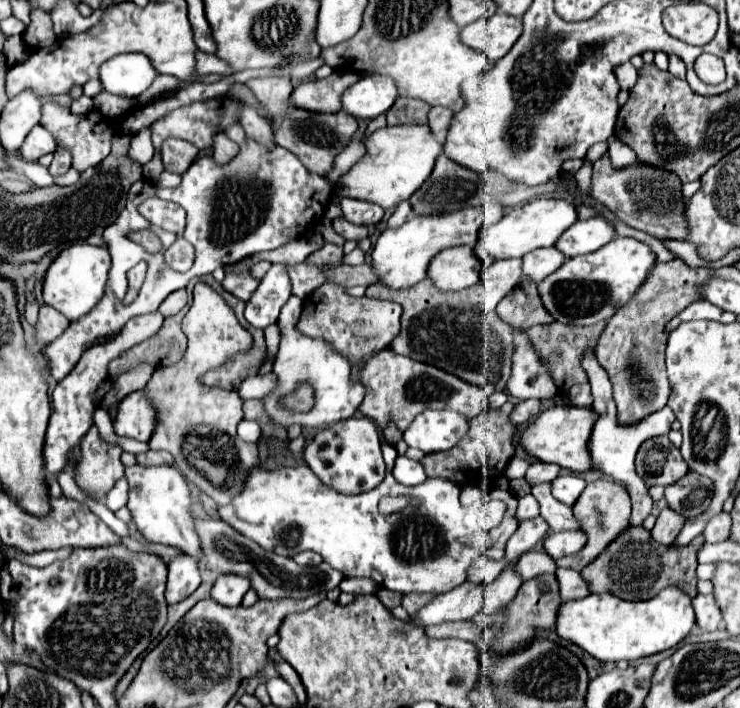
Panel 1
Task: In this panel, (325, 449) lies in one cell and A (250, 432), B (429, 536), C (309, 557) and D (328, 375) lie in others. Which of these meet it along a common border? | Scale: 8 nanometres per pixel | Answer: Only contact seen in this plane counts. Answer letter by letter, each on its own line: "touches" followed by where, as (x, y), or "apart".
A: apart
B: touches (333, 488)
C: apart
D: touches (337, 422)

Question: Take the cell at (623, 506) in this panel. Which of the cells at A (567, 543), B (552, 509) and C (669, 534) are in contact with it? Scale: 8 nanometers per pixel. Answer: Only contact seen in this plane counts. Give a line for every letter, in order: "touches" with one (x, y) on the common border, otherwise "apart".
A: touches (583, 546)
B: touches (575, 518)
C: apart

